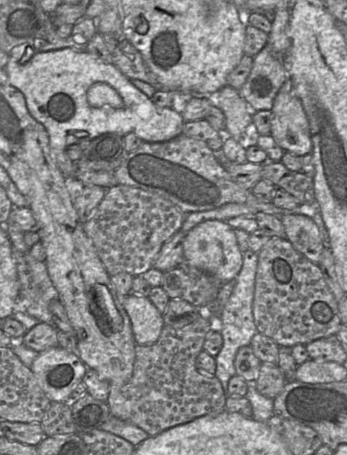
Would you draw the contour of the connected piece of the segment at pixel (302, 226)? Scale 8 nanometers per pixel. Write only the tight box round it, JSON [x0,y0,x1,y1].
[280,213,325,265]

